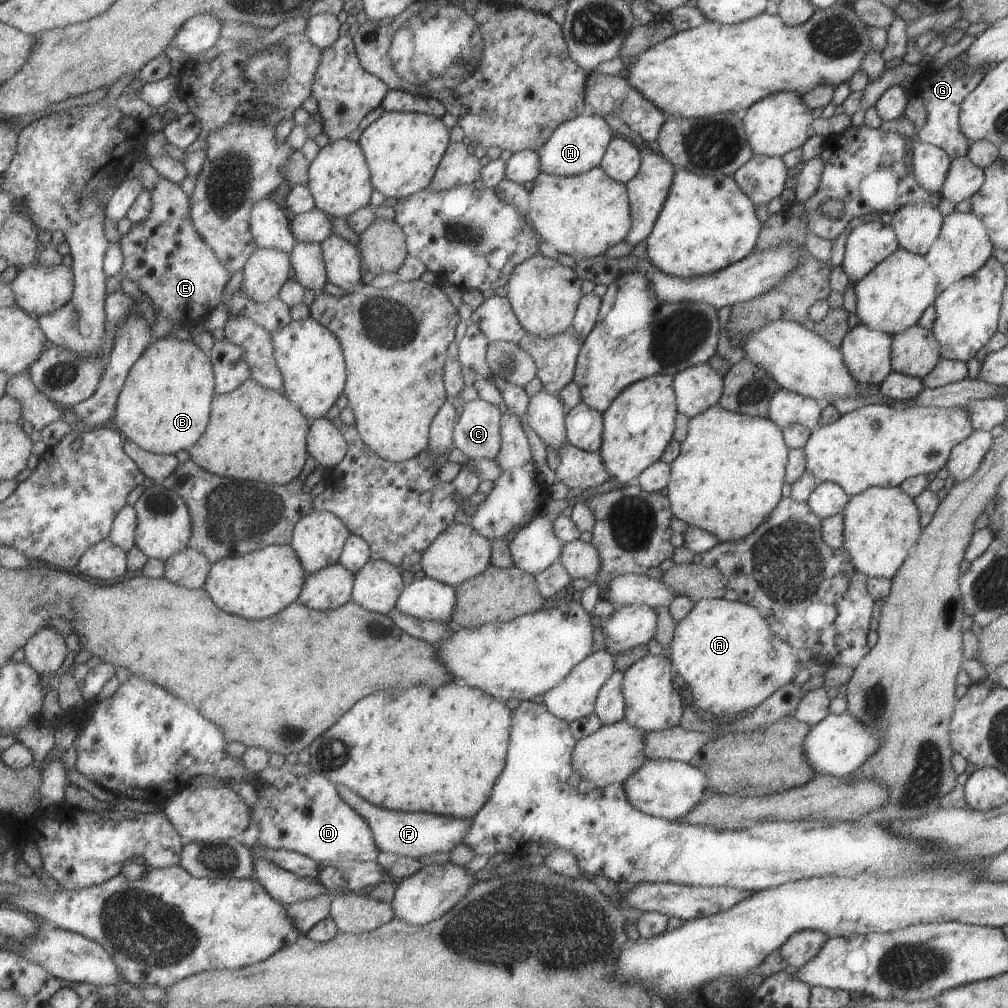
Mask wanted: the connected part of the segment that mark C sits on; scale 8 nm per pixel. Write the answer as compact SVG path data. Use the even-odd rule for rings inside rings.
M481 398L467 402L454 430L454 446L469 460L495 461L502 451L502 413L497 405Z

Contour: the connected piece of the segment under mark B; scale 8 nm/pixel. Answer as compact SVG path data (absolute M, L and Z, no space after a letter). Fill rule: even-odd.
M155 337L129 373L114 420L126 438L158 455L189 450L208 429L216 398L212 356L192 340Z

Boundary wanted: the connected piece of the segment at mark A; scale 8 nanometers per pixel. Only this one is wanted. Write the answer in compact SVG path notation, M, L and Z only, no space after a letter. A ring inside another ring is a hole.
M722 598L694 602L687 616L675 624L667 658L675 674L680 674L689 685L693 705L715 714L717 718L724 714L728 718L737 717L752 710L773 691L791 682L797 673L799 662L795 650L771 632L758 610L737 600L728 601Z

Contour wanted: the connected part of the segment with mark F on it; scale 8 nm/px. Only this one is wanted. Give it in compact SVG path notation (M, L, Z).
M338 783L337 788L341 798L370 822L373 832L376 834L376 843L383 853L393 853L417 859L428 854L431 856L435 852L451 852L459 844L465 843L464 839L474 825L474 820L471 817L462 819L461 817L427 814L427 812L408 813L386 809L370 803L364 796L357 794L346 784Z

